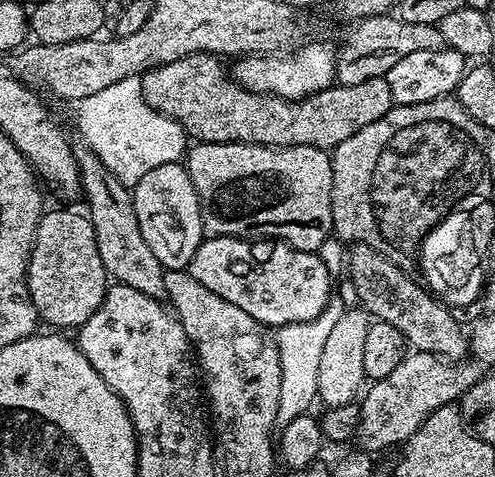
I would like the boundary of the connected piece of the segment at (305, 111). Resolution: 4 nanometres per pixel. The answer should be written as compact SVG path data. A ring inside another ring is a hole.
M186 54L181 60L161 64L142 75L143 95L157 112L177 120L188 139L195 142L251 142L255 146L312 146L318 150L334 151L353 132L361 132L365 124L381 120L393 105L386 77L361 80L361 84L341 86L332 84L328 90L310 94L307 98L278 98L276 94L254 94L236 82L213 54Z

